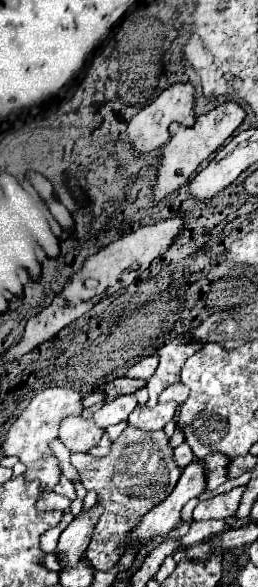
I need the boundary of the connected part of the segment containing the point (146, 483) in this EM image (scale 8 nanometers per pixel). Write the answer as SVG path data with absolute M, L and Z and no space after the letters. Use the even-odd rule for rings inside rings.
M128 426L112 444L112 450L104 458L94 458L92 454L72 454L72 464L80 474L80 482L86 490L96 492L98 502L104 512L94 526L94 534L90 546L84 556L98 570L110 570L120 560L118 556L118 540L138 524L138 520L158 506L176 486L180 478L180 470L172 460L172 448L168 446L168 438L162 430L158 432L142 432L140 428ZM124 446L126 454L116 460L114 448Z

